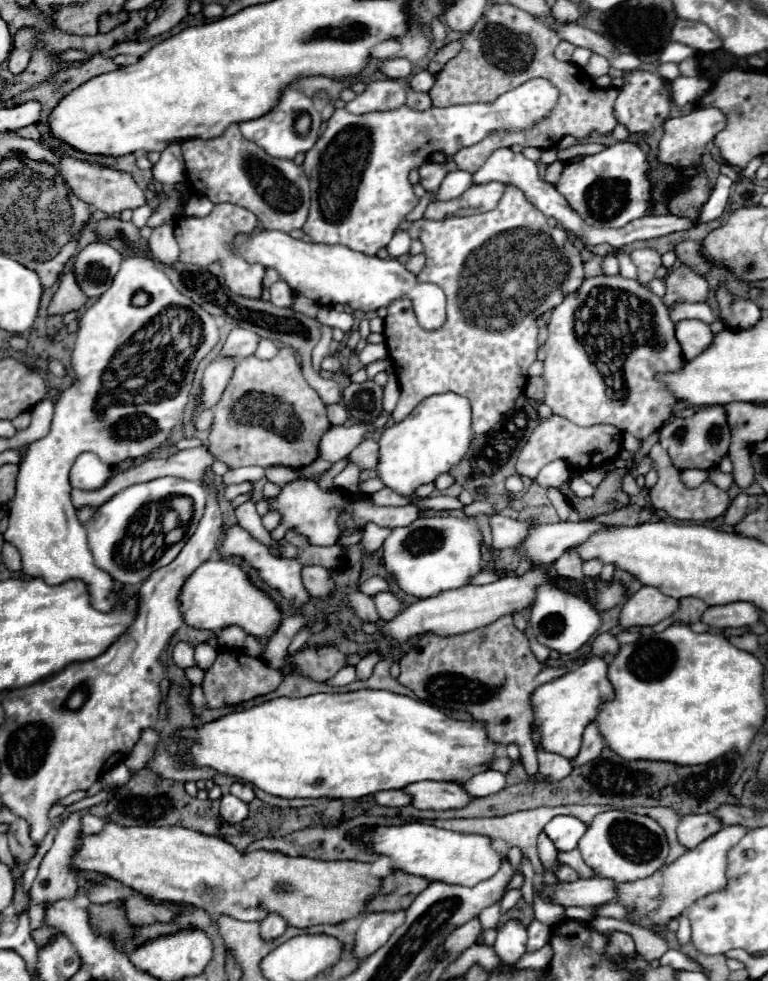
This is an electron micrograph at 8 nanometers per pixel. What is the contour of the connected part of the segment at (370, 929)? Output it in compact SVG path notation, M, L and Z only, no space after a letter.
M404 911L398 913L370 913L362 919L360 929L354 935L352 955L362 961L368 955L376 953L394 933L396 927L404 923Z

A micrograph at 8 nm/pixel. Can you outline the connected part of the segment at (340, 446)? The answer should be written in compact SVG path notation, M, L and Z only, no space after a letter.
M356 423L352 427L330 427L320 441L320 455L318 459L300 469L300 477L312 477L316 473L324 473L330 469L330 465L334 465L336 461L340 461L342 457L346 457L364 437L366 437L366 429L369 432L374 431L372 423Z

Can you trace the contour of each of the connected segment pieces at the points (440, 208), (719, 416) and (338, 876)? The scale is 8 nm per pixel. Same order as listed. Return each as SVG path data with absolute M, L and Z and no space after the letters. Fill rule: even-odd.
M504 183L472 185L458 199L450 199L450 201L434 199L424 213L424 219L446 219L446 217L464 217L464 215L484 213L498 205L502 193L504 193Z
M710 405L698 409L692 417L672 419L660 429L660 445L668 451L676 469L704 469L710 471L720 465L730 447L730 427L722 405Z
M106 821L104 829L96 835L80 835L80 851L76 851L76 869L80 871L98 871L104 873L108 877L114 877L118 881L122 881L124 885L152 897L152 899L166 899L166 901L184 901L190 903L194 907L204 909L206 913L210 913L212 917L220 917L220 915L232 915L234 919L240 921L262 921L266 919L268 913L278 913L280 917L286 919L288 925L292 927L312 927L312 925L324 925L324 923L340 923L344 919L352 919L358 917L360 911L364 909L364 903L370 895L374 895L380 887L380 879L372 877L368 873L370 863L356 863L356 861L320 861L320 859L308 859L308 857L290 857L290 855L280 855L280 853L272 853L272 851L236 851L236 847L232 847L232 843L224 843L224 839L216 837L216 835L204 835L200 831L188 829L188 827L152 827L152 825L138 825L138 827L124 827L118 825L114 821Z

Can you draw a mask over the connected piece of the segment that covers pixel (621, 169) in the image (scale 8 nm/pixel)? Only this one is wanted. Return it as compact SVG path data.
M632 141L614 143L598 155L574 157L564 163L564 171L554 185L570 207L588 223L598 227L620 229L634 219L654 215L652 181L648 179L650 163L640 147Z

